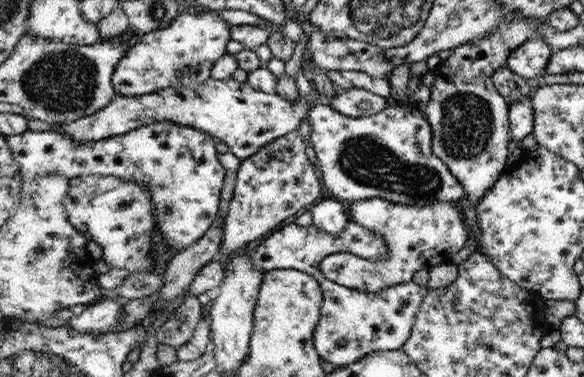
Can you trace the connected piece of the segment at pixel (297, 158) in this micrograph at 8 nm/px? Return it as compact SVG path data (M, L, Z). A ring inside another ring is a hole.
M298 130L268 142L255 154L241 160L223 225L222 244L215 259L225 263L225 259L235 256L235 251L247 247L250 241L266 235L280 224L284 225L299 213L309 211L325 195L318 170L312 166Z

